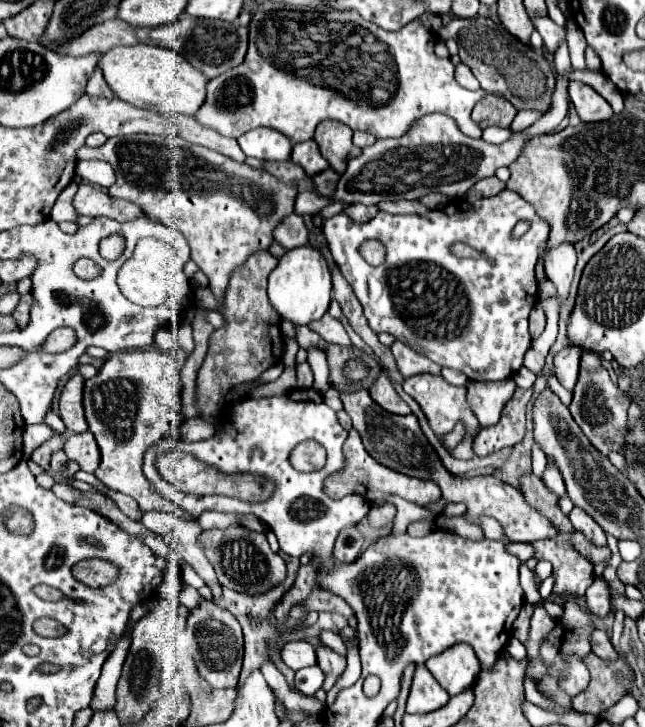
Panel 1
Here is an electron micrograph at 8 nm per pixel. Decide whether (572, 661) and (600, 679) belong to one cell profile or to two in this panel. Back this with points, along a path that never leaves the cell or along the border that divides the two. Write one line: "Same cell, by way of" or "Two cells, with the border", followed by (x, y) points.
Two cells, with the border (572, 696), (578, 695), (581, 691), (584, 691), (587, 688), (587, 685), (590, 681), (589, 670), (587, 669), (587, 666), (583, 663), (582, 658)

